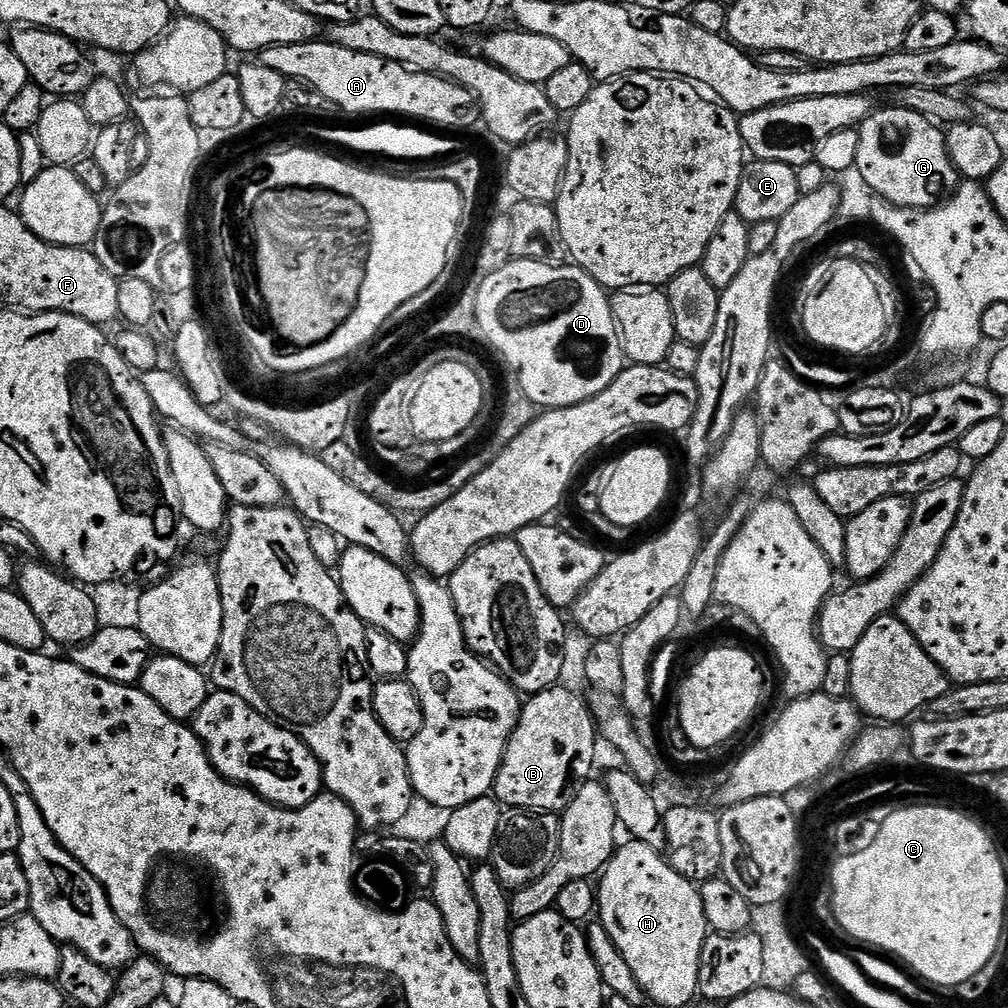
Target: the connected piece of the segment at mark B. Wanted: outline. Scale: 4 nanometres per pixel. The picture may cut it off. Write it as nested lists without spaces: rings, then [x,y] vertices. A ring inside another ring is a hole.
[[[553,686],[545,692],[529,695],[520,709],[520,720],[508,740],[494,785],[495,799],[509,809],[563,813],[569,800],[576,797],[583,784],[593,779],[592,763],[596,760],[598,729],[591,707],[586,700],[575,696],[570,689],[560,687]]]

